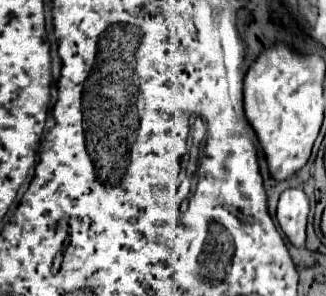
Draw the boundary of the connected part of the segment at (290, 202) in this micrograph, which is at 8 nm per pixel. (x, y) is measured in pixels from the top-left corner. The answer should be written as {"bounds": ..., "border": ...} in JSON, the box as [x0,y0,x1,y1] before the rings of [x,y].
{"bounds":[277,188,309,248],"border":[[[287,188],[277,206],[277,222],[285,236],[299,248],[305,246],[309,198],[301,188]]]}

